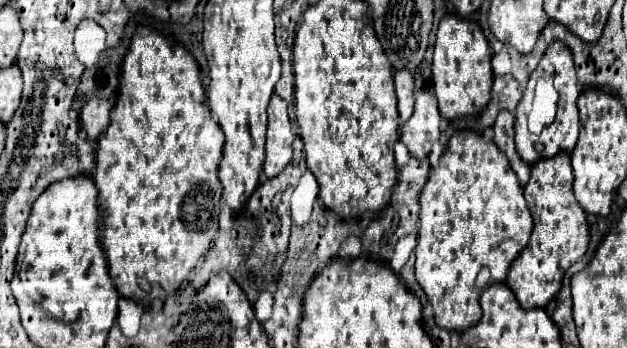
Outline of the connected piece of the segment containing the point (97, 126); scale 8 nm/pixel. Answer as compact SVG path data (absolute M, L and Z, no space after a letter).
M91 99L81 111L81 129L89 139L97 139L103 129L109 125L109 113L113 107L113 99Z

